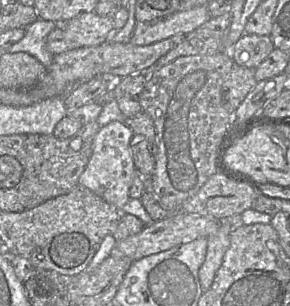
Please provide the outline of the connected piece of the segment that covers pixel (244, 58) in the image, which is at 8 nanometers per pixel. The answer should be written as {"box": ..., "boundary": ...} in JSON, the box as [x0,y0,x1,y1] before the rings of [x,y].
{"box":[221,34,274,69],"boundary":[[[243,34],[231,50],[225,50],[221,53],[227,53],[239,66],[255,69],[267,58],[274,48],[270,35]]]}

